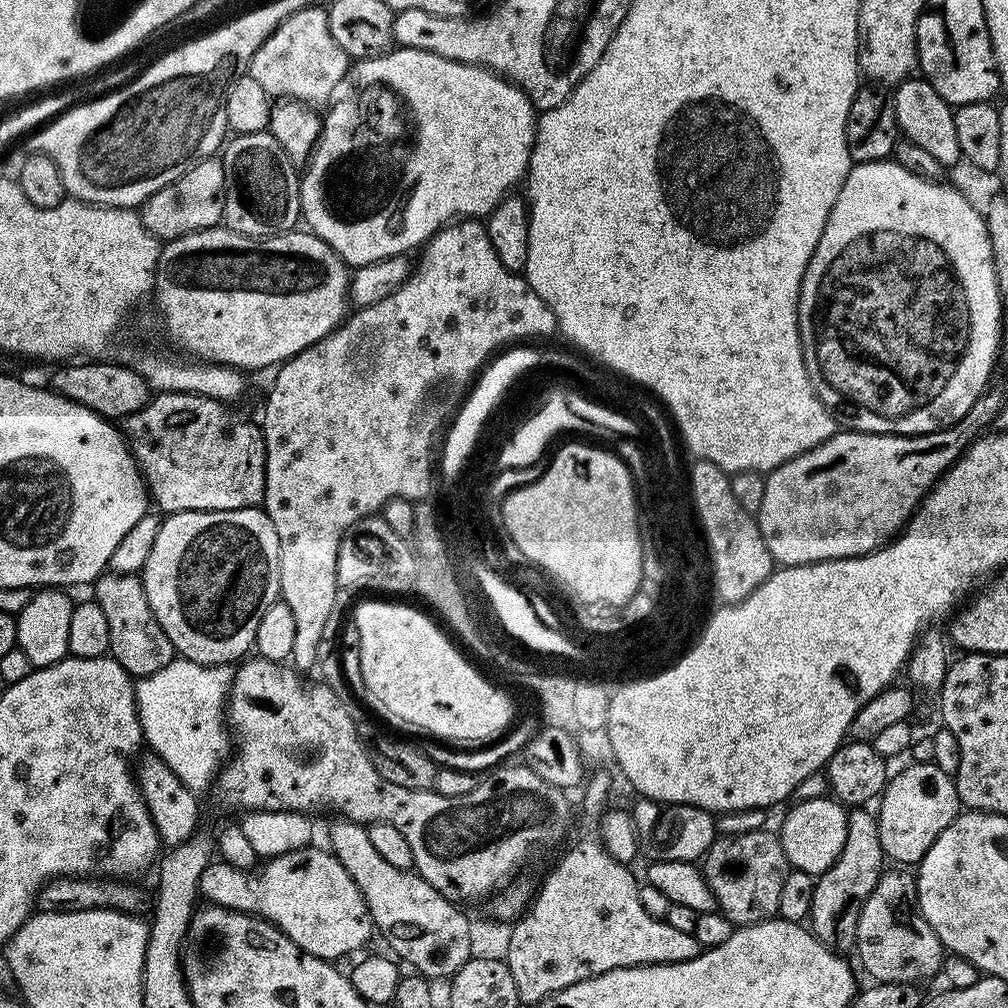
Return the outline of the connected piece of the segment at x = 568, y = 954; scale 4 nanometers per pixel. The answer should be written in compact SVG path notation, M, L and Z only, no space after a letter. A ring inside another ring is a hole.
M599 839L578 841L557 862L556 869L533 895L530 907L512 924L506 963L510 974L514 974L514 986L518 986L521 1005L534 1006L558 990L574 982L589 980L606 970L633 968L639 964L677 964L700 955L702 945L693 933L676 930L665 919L655 920L642 910L642 902L638 902L638 880L632 877L628 868L631 867L615 860Z

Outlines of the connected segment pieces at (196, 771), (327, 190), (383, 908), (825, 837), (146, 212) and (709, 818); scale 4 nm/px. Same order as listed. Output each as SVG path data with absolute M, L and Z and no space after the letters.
M177 658L172 660L162 670L154 674L137 679L134 687L136 690L136 709L140 715L140 725L144 731L147 747L170 770L174 772L191 792L203 793L203 788L213 787L222 765L230 756L230 732L226 727L226 701L230 696L233 669L228 666L205 666Z
M399 46L393 47L385 54L381 54L375 57L369 57L361 59L354 68L354 76L356 72L356 86L353 92L348 93L346 96L339 98L329 107L330 112L323 117L322 131L318 139L318 143L313 150L310 158L305 165L303 174L301 175L300 182L300 207L301 215L307 224L307 227L313 232L313 235L319 237L320 240L325 241L328 245L335 250L345 264L351 266L353 269L366 266L370 262L378 262L379 260L385 260L391 256L403 256L411 253L411 248L419 249L421 246L428 243L431 240L434 233L440 231L445 224L453 223L457 218L484 218L488 213L494 211L498 205L502 203L505 196L509 195L513 191L512 188L516 183L523 181L528 174L528 163L532 157L532 147L536 141L536 122L538 119L537 109L532 107L532 100L523 92L518 85L513 84L511 80L505 80L504 77L499 76L497 72L493 72L491 68L482 68L478 64L463 64L457 60L451 60L450 58L442 58L437 52L427 52L426 50L414 50L413 48L402 48Z
M337 821L328 828L329 849L336 855L338 862L342 862L346 874L350 874L350 878L354 878L354 882L366 902L368 913L372 916L375 931L379 935L381 932L388 939L389 946L393 948L391 951L405 965L407 965L406 963L413 964L416 967L413 969L419 975L429 978L437 978L436 976L451 978L471 957L469 917L464 917L456 909L459 907L453 901L444 897L415 871L390 866L390 862L386 862L386 858L382 858L382 854L378 854L378 850L374 850L365 825L358 824L356 821Z
M821 798L815 800L801 800L791 805L793 808L784 816L784 821L780 824L778 839L782 850L786 854L789 865L797 872L805 872L813 878L821 874L830 867L842 852L842 844L846 841L847 818L845 805L835 798Z
M223 159L198 160L186 174L162 186L162 190L144 201L139 209L140 221L148 233L161 242L217 227L224 219L224 190L227 186Z
M636 798L630 807L632 825L636 831L636 843L639 851L648 855L649 861L673 860L674 862L686 862L687 864L699 861L706 854L712 843L718 839L716 830L716 816L707 812L705 808L699 808L693 804L661 804L647 798Z

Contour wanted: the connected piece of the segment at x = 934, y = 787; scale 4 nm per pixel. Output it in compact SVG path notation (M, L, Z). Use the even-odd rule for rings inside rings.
M912 762L909 765L885 784L878 797L880 812L875 813L884 855L889 861L897 860L900 866L919 865L938 834L942 834L942 830L954 823L962 812L956 782L951 775L944 773L933 762Z

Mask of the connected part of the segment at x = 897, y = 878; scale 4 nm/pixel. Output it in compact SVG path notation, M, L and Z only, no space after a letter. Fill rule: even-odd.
M885 871L877 881L873 890L859 905L860 917L856 920L856 952L860 955L860 964L872 975L873 981L882 984L914 984L919 985L920 980L928 980L939 973L943 964L946 949L934 930L921 916L916 902L916 882L907 871Z

